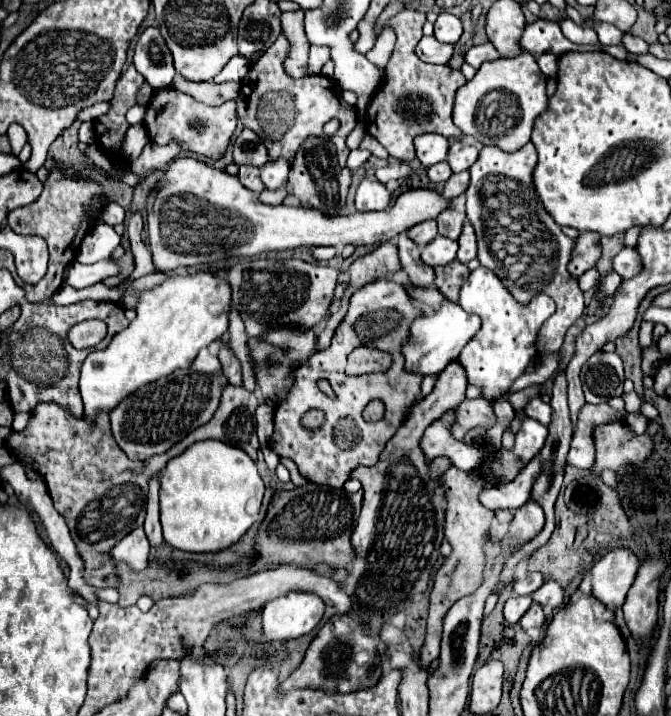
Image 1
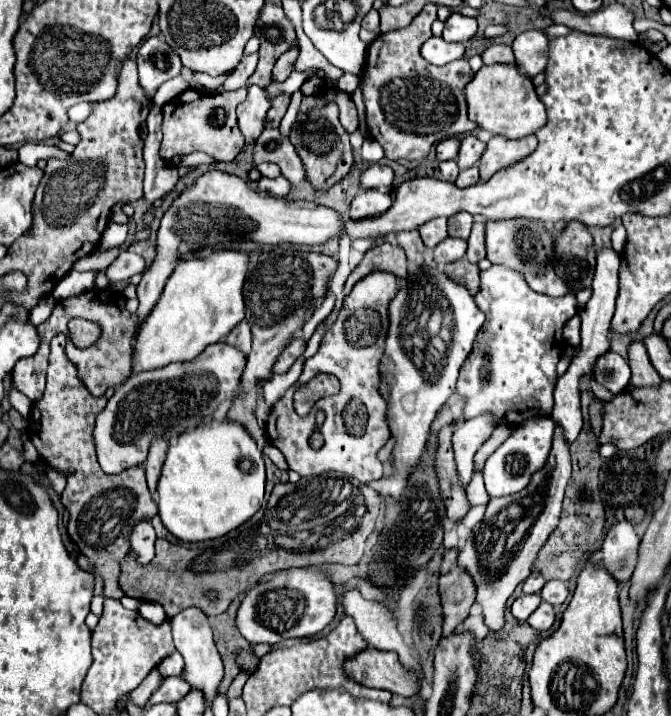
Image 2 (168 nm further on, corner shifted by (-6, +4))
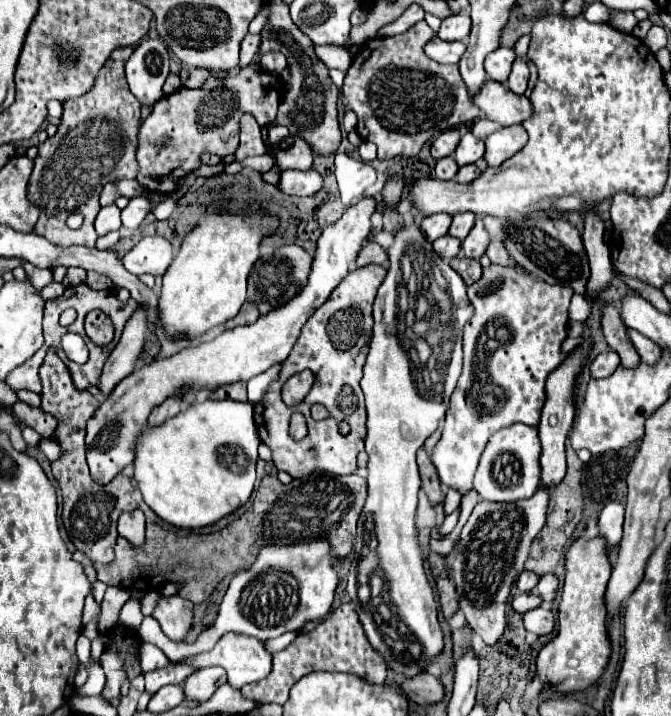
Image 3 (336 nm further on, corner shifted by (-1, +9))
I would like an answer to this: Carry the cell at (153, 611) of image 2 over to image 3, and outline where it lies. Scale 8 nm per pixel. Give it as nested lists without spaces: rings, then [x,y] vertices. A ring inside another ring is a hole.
[[[327,540],[289,546],[265,546],[259,552],[257,562],[249,570],[241,570],[233,576],[227,594],[219,606],[215,624],[205,630],[195,644],[175,644],[163,634],[159,622],[155,622],[151,616],[143,618],[143,624],[139,626],[139,636],[143,642],[159,646],[171,660],[207,652],[227,632],[237,632],[259,640],[277,638],[283,632],[293,632],[309,622],[327,618],[327,614],[331,612],[335,588],[337,572],[331,566],[331,548]]]

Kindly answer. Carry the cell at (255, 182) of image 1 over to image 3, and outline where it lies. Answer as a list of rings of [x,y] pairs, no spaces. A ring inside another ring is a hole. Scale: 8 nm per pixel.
[[[287,170],[281,172],[277,188],[285,194],[293,194],[293,196],[313,196],[315,192],[319,192],[323,186],[321,176],[315,170]]]

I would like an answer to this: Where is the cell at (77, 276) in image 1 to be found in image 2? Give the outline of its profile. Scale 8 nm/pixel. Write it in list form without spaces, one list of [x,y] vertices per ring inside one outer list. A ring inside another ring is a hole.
[[[122,251],[118,259],[106,269],[106,275],[110,281],[120,281],[120,279],[130,279],[136,273],[144,273],[144,269],[146,269],[146,261],[142,255]]]

